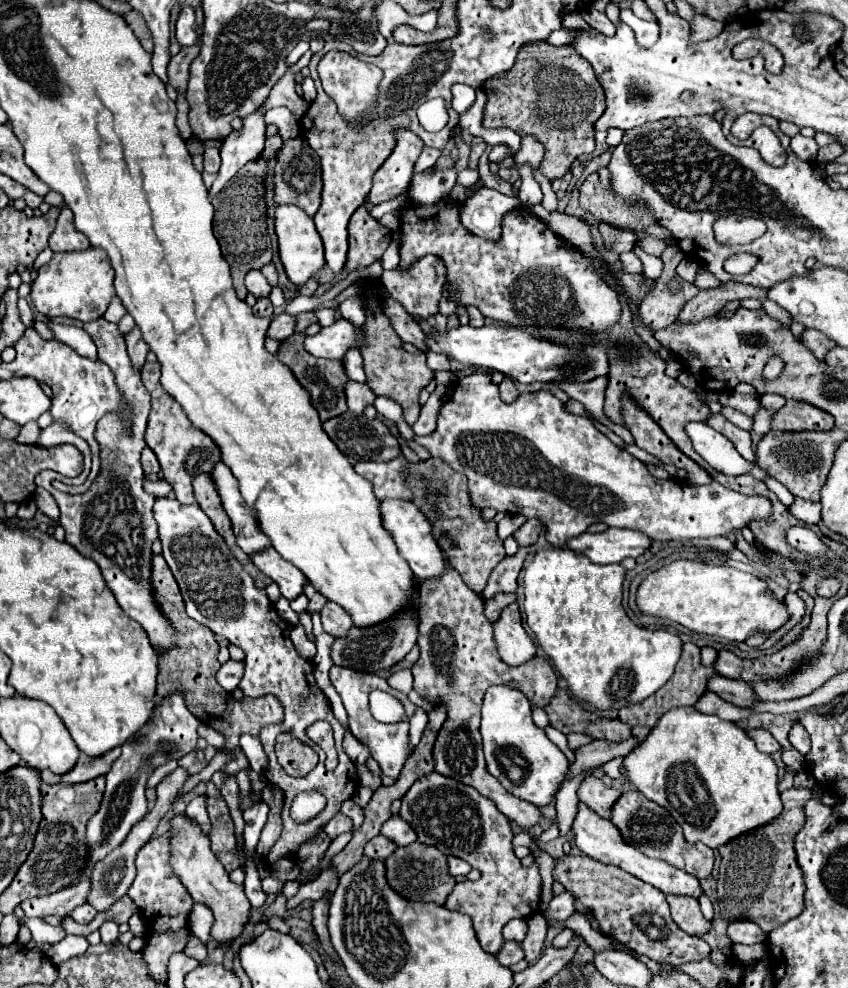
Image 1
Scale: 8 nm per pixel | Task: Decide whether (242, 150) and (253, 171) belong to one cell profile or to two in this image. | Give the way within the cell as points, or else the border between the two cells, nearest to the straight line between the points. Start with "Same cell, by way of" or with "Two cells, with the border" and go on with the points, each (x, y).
Two cells, with the border (210, 198), (217, 196), (242, 166), (245, 166), (252, 160), (257, 160), (262, 155), (265, 148), (267, 125)

